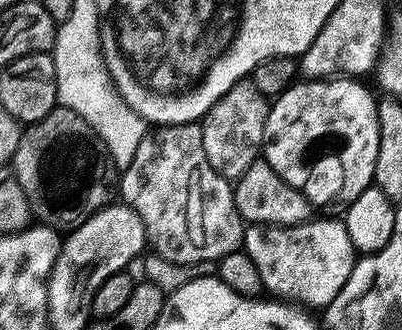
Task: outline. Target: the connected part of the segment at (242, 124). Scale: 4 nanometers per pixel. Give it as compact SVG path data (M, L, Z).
M243 79L237 81L206 112L205 117L201 118L200 124L202 127L204 155L208 155L208 163L212 163L212 167L221 177L225 177L231 183L237 182L238 178L244 175L244 171L248 171L248 167L252 167L252 163L259 160L262 151L262 140L264 139L264 123L268 114L270 114L268 99L264 95L260 95L260 91L256 91L253 80Z

